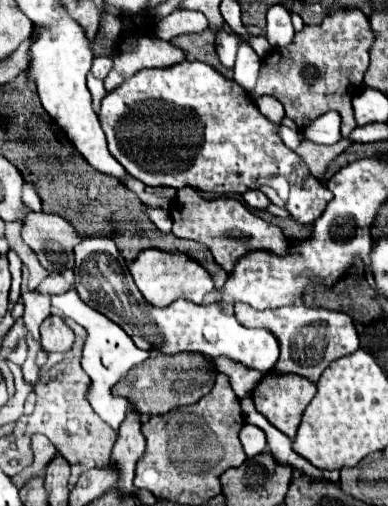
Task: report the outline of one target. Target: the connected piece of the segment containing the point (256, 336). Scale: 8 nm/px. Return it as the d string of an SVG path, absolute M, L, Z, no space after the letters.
M84 237L74 248L74 271L75 273L80 271L74 287L78 293L82 289L86 289L88 293L92 291L90 305L94 305L98 311L108 315L112 321L120 323L128 331L128 335L134 335L134 339L142 339L142 341L134 341L140 349L164 349L166 355L174 355L182 351L194 351L194 353L202 353L208 357L224 355L232 361L238 361L240 365L248 369L258 369L260 373L270 371L274 367L274 361L278 361L278 353L280 353L278 339L268 329L250 329L250 327L240 325L236 317L222 315L218 301L210 305L196 305L186 299L178 299L170 307L154 309L138 293L136 285L132 283L132 277L128 277L126 271L120 273L120 283L126 283L126 289L118 289L112 283L112 279L108 279L100 271L90 275L88 269L94 267L96 261L104 261L108 255L112 255L114 259L122 263L122 257L111 237Z

